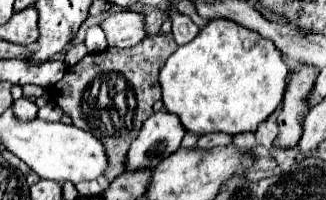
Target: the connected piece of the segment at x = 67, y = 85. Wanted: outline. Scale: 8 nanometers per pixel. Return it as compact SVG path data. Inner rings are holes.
M166 33L146 37L130 49L108 47L102 53L88 53L82 61L68 67L64 77L50 89L54 103L72 117L74 125L90 131L104 143L110 157L104 175L110 181L126 171L124 157L128 157L128 149L142 129L142 123L154 113L152 105L160 99L158 73L176 47L172 33Z

